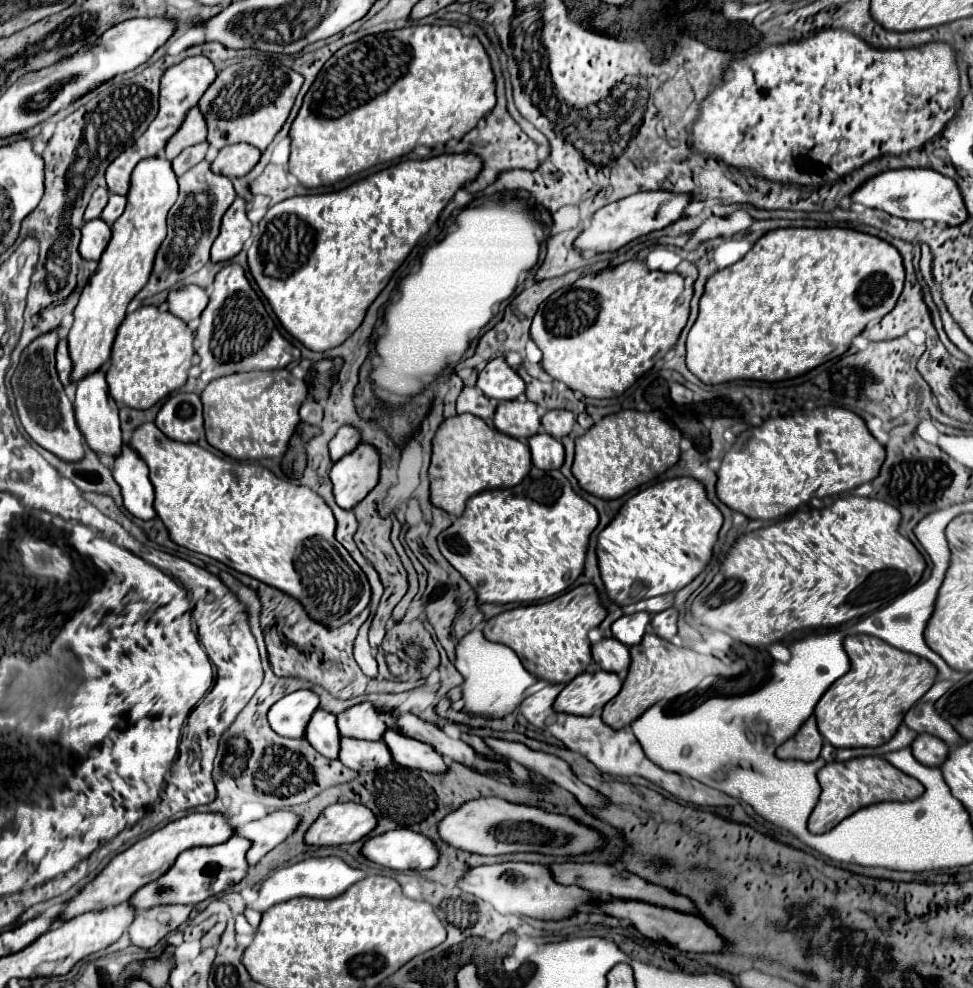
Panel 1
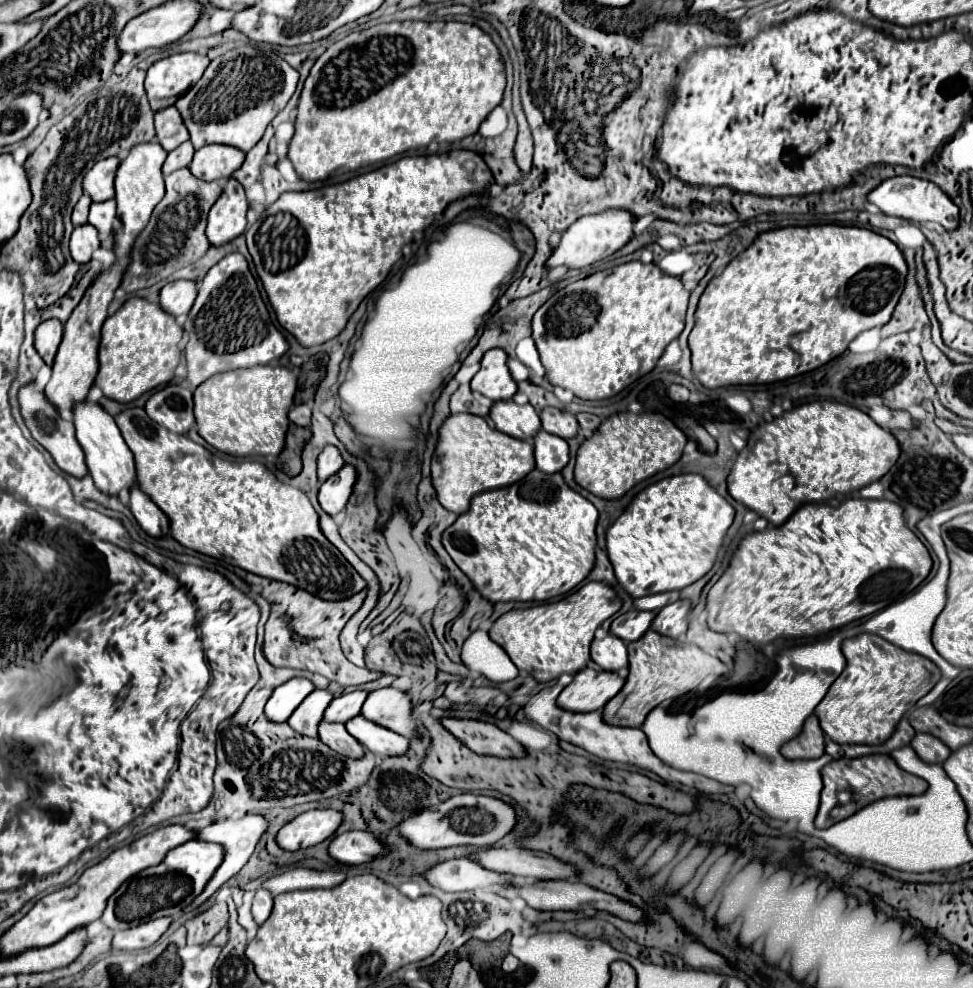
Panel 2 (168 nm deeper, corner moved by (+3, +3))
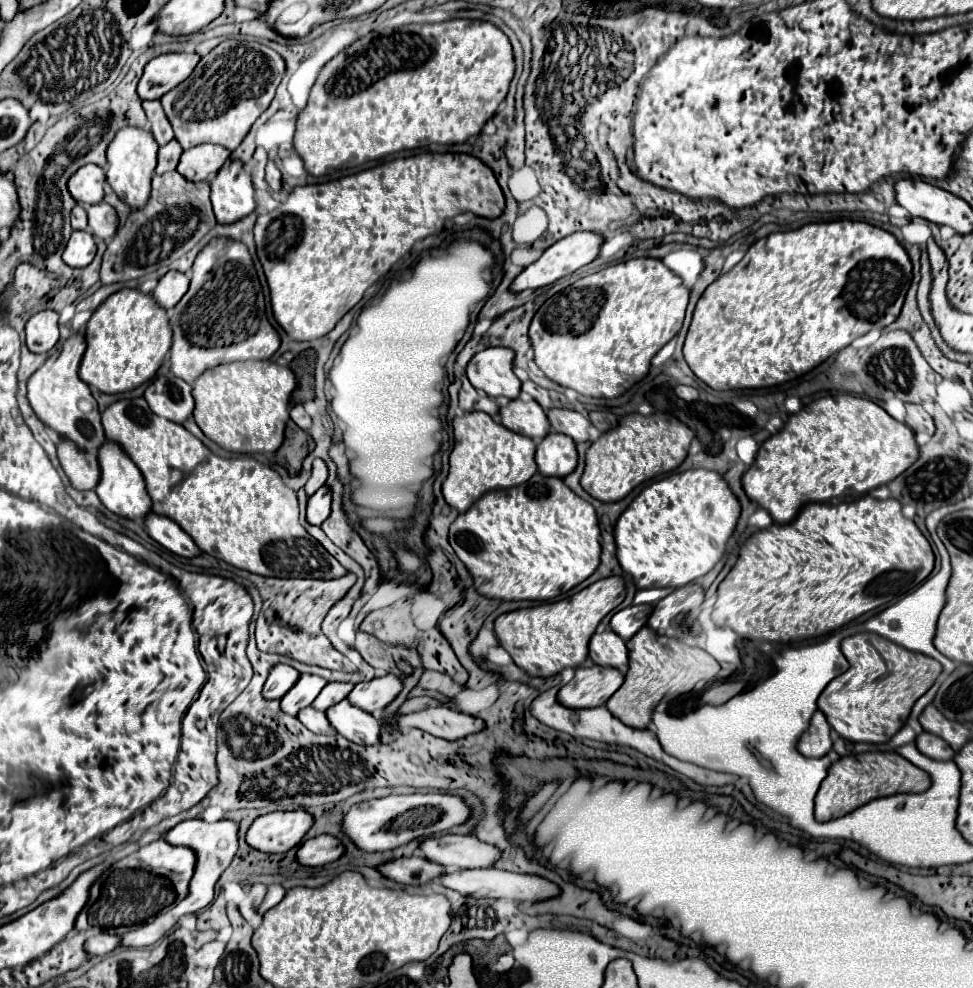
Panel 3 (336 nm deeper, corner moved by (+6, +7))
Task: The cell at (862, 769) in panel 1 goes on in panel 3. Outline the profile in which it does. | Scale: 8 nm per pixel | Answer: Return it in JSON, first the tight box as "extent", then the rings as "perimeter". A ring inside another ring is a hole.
{"extent":[815,752,929,822],"perimeter":[[[863,752],[855,756],[843,756],[827,770],[827,778],[821,782],[821,788],[815,796],[815,818],[827,822],[841,818],[859,806],[899,792],[925,792],[929,788],[929,774],[913,766],[909,760],[897,752]]]}

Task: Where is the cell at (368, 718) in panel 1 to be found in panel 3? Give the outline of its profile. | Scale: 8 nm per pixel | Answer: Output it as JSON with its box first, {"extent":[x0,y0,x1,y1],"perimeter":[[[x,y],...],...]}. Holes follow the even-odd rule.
{"extent":[313,682,353,712],"perimeter":[[[329,682],[329,684],[323,688],[323,692],[319,694],[319,698],[315,698],[313,708],[325,712],[327,708],[339,704],[341,700],[345,700],[345,698],[349,696],[351,686],[353,686],[353,684],[347,684],[347,682]]]}

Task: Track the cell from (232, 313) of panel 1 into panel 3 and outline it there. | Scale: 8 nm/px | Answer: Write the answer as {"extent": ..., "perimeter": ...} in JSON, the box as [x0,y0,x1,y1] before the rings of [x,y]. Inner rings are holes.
{"extent":[171,238,281,384],"perimeter":[[[217,238],[199,252],[191,272],[191,286],[173,308],[171,316],[171,372],[187,384],[193,384],[193,380],[207,368],[239,360],[271,358],[281,340],[265,316],[261,284],[247,248]]]}

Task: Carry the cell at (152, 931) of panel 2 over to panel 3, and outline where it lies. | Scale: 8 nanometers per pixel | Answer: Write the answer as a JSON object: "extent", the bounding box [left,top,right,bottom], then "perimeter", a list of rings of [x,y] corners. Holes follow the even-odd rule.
{"extent":[85,932,121,956],"perimeter":[[[109,932],[87,938],[87,942],[85,942],[85,950],[91,952],[91,954],[97,954],[97,956],[105,956],[107,952],[111,952],[119,946],[121,946],[121,936],[119,934],[109,934]]]}

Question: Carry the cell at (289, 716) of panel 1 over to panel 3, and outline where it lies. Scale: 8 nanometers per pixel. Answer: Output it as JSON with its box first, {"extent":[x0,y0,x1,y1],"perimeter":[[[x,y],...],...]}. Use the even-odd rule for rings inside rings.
{"extent":[263,664,299,700],"perimeter":[[[277,664],[271,668],[269,678],[263,686],[263,698],[265,700],[281,700],[299,680],[299,672],[287,664]]]}

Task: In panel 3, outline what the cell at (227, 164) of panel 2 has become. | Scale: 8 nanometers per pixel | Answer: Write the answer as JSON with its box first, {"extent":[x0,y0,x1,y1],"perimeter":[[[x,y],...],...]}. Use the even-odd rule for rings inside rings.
{"extent":[177,144,231,180],"perimeter":[[[199,144],[197,148],[185,150],[177,170],[187,180],[211,180],[219,168],[229,160],[231,152],[219,144]]]}

